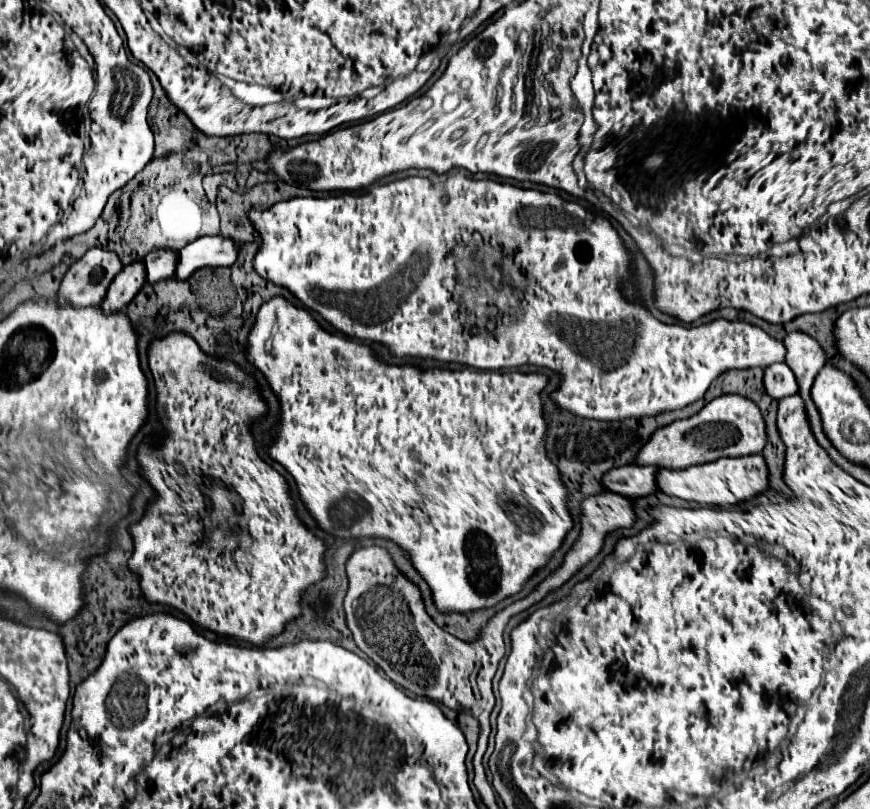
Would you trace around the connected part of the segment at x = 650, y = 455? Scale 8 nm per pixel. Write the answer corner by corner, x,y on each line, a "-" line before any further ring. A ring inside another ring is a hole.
723,394
711,400
695,416
685,420
675,420
659,428
657,432
653,432
647,444
641,446
641,450
637,452
631,464
683,470
683,468
713,462
725,456
759,454
765,448
765,442
767,442
765,422
759,408
751,400
739,394

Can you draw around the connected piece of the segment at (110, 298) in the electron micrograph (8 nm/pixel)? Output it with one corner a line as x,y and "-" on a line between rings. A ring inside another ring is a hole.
129,264
125,266
115,280
111,282
105,300
101,302
101,312
103,314
113,314
119,312
121,308
125,308
133,296
139,292
139,288
145,284
145,268
143,264

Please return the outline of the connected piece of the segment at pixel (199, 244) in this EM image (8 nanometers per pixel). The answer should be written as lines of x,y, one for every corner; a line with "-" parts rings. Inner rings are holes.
207,236
187,244
179,252
175,280
185,282
195,270
205,266
231,266
237,260
237,246
223,236

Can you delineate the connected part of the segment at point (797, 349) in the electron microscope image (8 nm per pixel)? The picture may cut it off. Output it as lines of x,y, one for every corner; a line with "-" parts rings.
791,332
783,340
787,354
785,364
793,370
797,384
799,384
799,396
805,402
805,410
811,418
817,418
817,408
811,400
811,386
817,376
817,372
825,366
825,352
819,348
819,344
803,334
803,332

